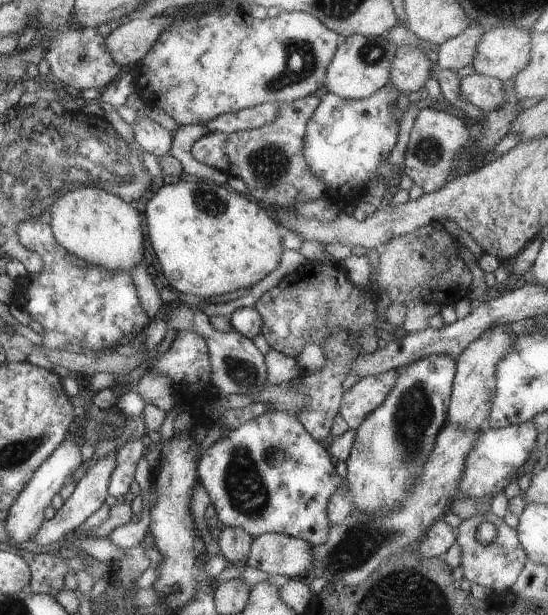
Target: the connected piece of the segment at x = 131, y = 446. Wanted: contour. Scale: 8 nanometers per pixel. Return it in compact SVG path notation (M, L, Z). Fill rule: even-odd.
M141 439L129 441L119 451L108 485L111 501L116 500L117 497L130 497L129 486L133 483L137 462L143 457L143 453L145 453L145 445Z

